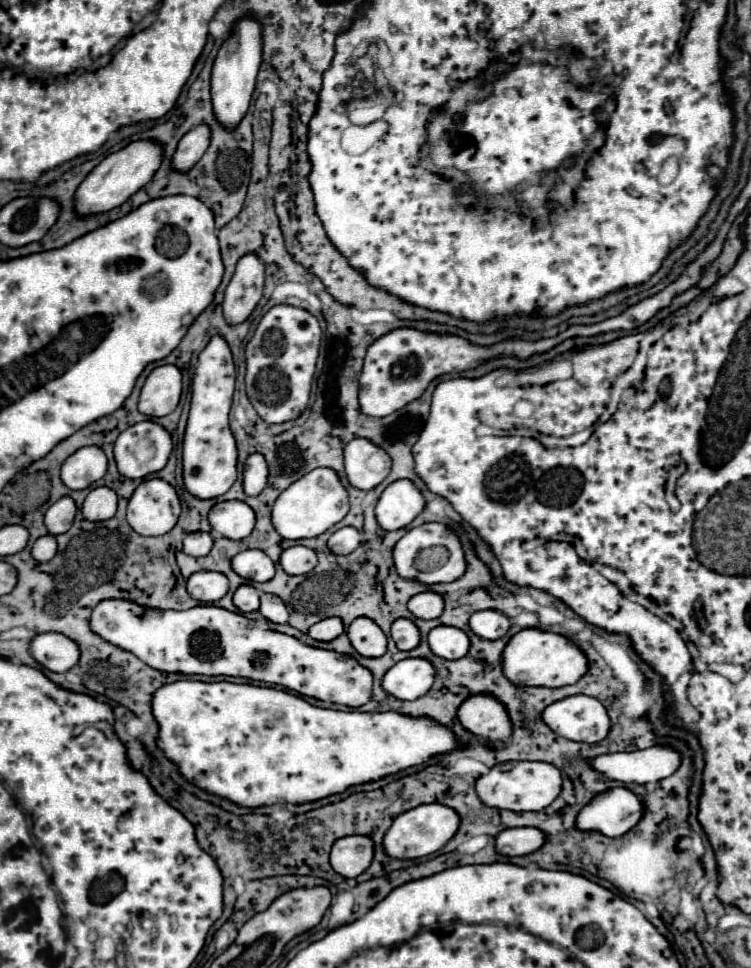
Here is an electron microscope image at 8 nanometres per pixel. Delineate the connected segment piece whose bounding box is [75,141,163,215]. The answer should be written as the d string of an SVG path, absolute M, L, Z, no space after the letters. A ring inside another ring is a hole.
M135 141L127 145L125 149L111 153L105 157L77 187L75 191L75 207L77 215L95 215L101 211L111 211L113 207L119 207L125 203L133 193L137 193L143 185L151 181L155 171L161 165L163 149L153 141Z

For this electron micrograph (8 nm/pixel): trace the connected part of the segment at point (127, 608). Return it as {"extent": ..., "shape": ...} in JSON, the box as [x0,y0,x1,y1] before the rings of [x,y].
{"extent":[91,599,373,707],"shape":[[[107,599],[93,609],[91,631],[165,673],[245,677],[349,707],[359,707],[371,697],[373,677],[353,657],[309,647],[285,633],[249,627],[247,617],[213,605],[199,605],[187,611],[161,611],[123,599]]]}

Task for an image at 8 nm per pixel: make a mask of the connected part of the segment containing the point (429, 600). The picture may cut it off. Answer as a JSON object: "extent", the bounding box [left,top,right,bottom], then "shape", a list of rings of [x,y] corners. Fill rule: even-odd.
{"extent":[407,591,443,619],"shape":[[[425,591],[411,597],[407,609],[419,619],[437,619],[443,613],[443,599],[433,591]]]}

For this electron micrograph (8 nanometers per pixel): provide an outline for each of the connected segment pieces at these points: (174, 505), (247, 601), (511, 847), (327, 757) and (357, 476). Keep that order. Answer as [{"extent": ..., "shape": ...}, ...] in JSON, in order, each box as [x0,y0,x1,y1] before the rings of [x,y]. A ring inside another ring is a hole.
[{"extent":[127,479,179,535],"shape":[[[163,479],[143,481],[129,499],[127,521],[141,535],[165,535],[179,519],[179,497]]]},{"extent":[233,585,259,613],"shape":[[[241,585],[233,595],[233,603],[241,613],[257,611],[259,609],[259,591],[251,585]]]},{"extent":[495,827,545,857],"shape":[[[519,827],[509,831],[499,831],[495,835],[495,851],[507,857],[515,855],[529,855],[545,843],[545,833],[533,827]]]},{"extent":[153,679,463,807],"shape":[[[181,679],[167,683],[153,693],[153,717],[159,725],[157,745],[165,757],[177,765],[179,773],[199,789],[239,807],[263,807],[273,801],[291,805],[311,803],[343,793],[353,785],[379,781],[397,771],[427,763],[435,755],[463,749],[459,737],[447,725],[441,725],[427,715],[411,717],[397,711],[361,713],[321,709],[287,691],[227,681],[203,683]]]},{"extent":[343,439,391,491],"shape":[[[353,439],[343,449],[345,473],[351,487],[369,491],[377,487],[391,471],[389,455],[367,439]]]}]

